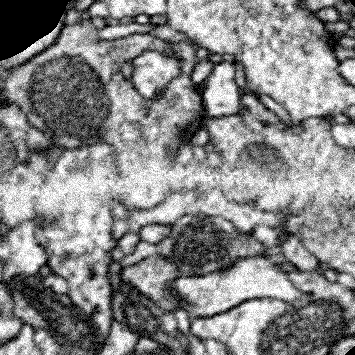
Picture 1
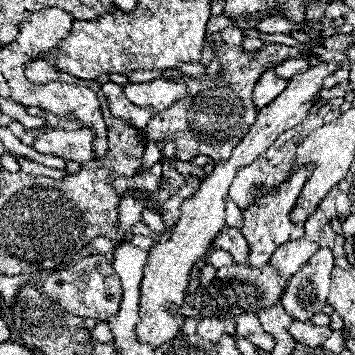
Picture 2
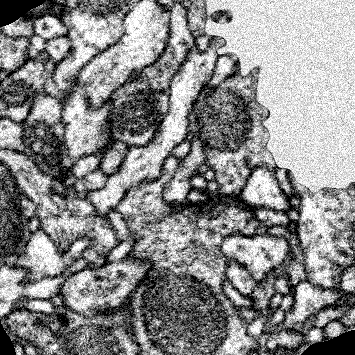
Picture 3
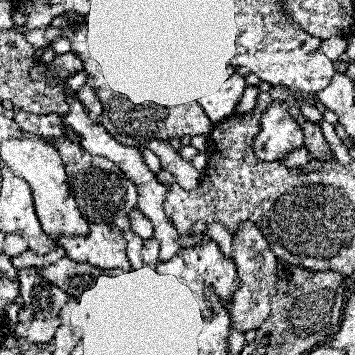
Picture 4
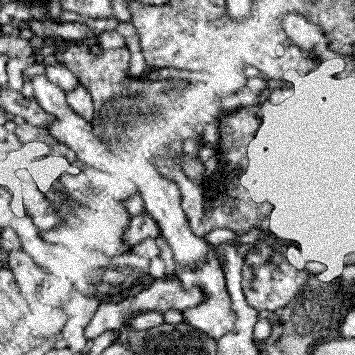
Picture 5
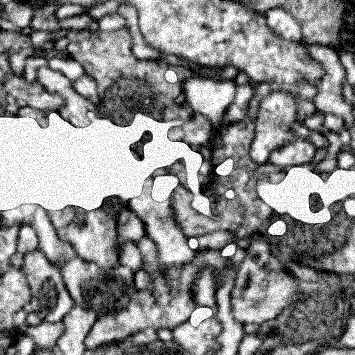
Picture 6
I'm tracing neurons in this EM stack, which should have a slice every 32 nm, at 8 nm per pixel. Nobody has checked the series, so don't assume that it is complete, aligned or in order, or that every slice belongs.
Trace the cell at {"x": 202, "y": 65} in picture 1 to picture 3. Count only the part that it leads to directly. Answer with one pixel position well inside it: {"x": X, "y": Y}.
{"x": 269, "y": 217}

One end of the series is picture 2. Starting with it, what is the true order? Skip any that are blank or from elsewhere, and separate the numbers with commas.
2, 5, 6, 3, 4, 1

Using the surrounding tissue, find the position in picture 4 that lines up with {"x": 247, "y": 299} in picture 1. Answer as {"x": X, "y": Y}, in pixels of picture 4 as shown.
{"x": 33, "y": 189}

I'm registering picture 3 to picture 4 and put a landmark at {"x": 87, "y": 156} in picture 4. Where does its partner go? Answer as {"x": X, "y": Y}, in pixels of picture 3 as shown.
{"x": 166, "y": 85}

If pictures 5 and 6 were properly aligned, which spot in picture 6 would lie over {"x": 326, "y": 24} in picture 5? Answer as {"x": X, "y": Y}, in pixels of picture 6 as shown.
{"x": 305, "y": 15}

